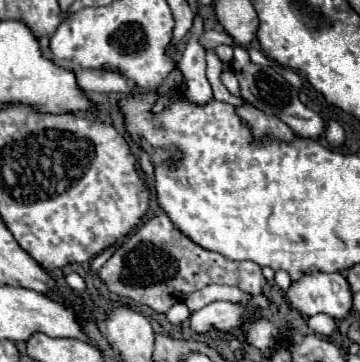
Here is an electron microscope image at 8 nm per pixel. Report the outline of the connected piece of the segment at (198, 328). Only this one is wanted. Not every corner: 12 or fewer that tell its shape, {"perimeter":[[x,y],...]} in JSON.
{"perimeter":[[263,293],[247,307],[213,301],[191,313],[195,333],[227,331],[265,307]]}

